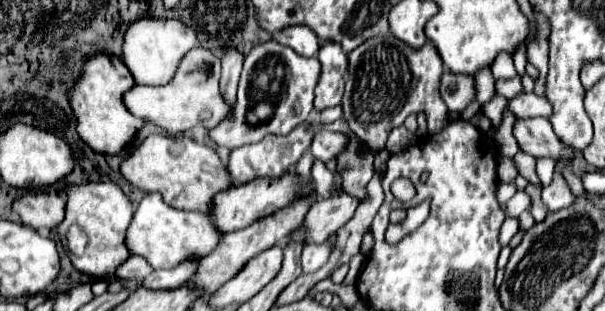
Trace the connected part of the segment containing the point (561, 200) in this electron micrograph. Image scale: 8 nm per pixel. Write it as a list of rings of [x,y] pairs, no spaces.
[[[554,173],[552,183],[542,189],[542,201],[548,205],[550,211],[558,211],[558,209],[568,209],[570,205],[574,205],[576,197],[570,193],[562,175]]]

